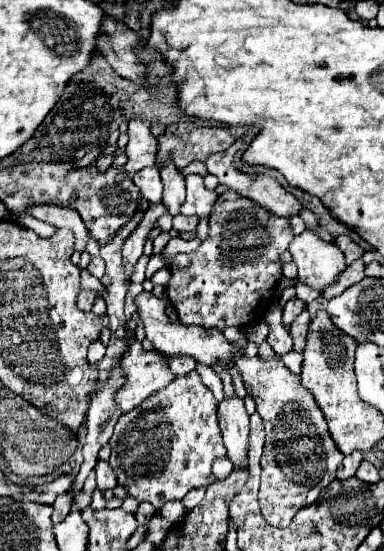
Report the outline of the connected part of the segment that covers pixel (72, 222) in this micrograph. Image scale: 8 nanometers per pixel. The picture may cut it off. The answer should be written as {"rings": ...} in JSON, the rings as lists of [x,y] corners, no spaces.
{"rings":[[[32,206],[30,214],[38,220],[44,220],[56,228],[70,228],[76,236],[76,252],[84,252],[86,244],[88,244],[88,230],[80,218],[80,214],[76,214],[76,210],[72,208],[64,208],[64,206]]]}

